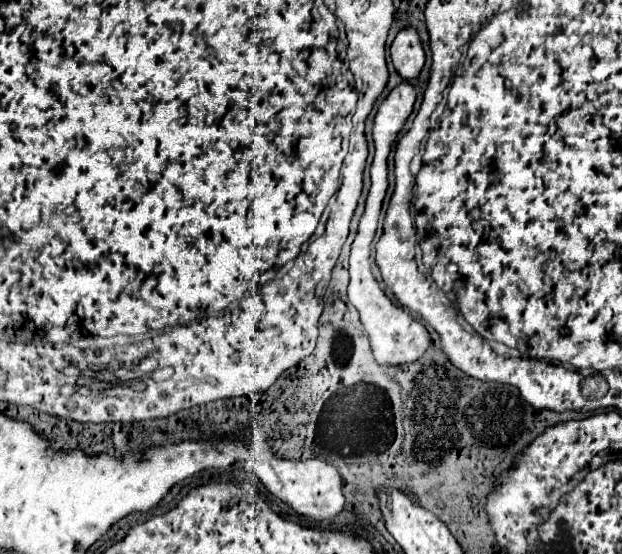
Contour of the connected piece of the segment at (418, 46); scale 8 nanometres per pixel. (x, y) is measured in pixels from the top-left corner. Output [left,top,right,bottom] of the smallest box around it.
[390,28,424,80]

